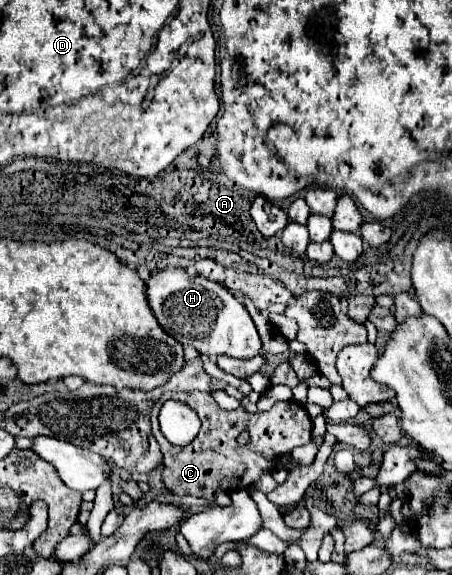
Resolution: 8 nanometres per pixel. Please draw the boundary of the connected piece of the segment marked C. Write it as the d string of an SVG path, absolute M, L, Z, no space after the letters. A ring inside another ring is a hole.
M166 392L162 394L150 414L152 420L152 434L160 444L160 450L164 454L162 466L162 480L166 488L176 496L194 496L210 502L216 506L216 492L232 492L232 490L244 490L250 488L260 480L262 474L272 474L276 468L276 460L280 460L284 454L292 452L298 446L304 446L312 438L312 420L302 404L290 400L290 402L276 402L266 412L250 414L242 408L238 410L222 410L214 398L208 392ZM166 400L180 400L188 404L200 418L202 428L198 436L188 446L174 446L170 444L160 428L158 428L158 406L162 406ZM240 428L246 428L250 432L250 446L240 448L236 444L236 436L240 434Z

